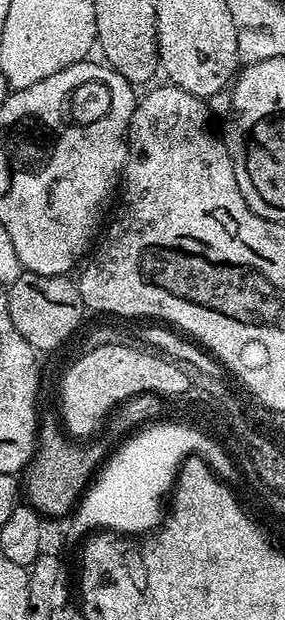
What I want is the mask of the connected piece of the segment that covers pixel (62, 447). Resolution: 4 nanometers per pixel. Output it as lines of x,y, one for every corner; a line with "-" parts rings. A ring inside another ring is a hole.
43,417
38,427
34,454
24,471
25,501
47,519
62,518
66,513
67,517
77,507
82,495
91,485
100,463
107,457
108,449
106,450
105,444
93,442
83,444
67,435
57,417

